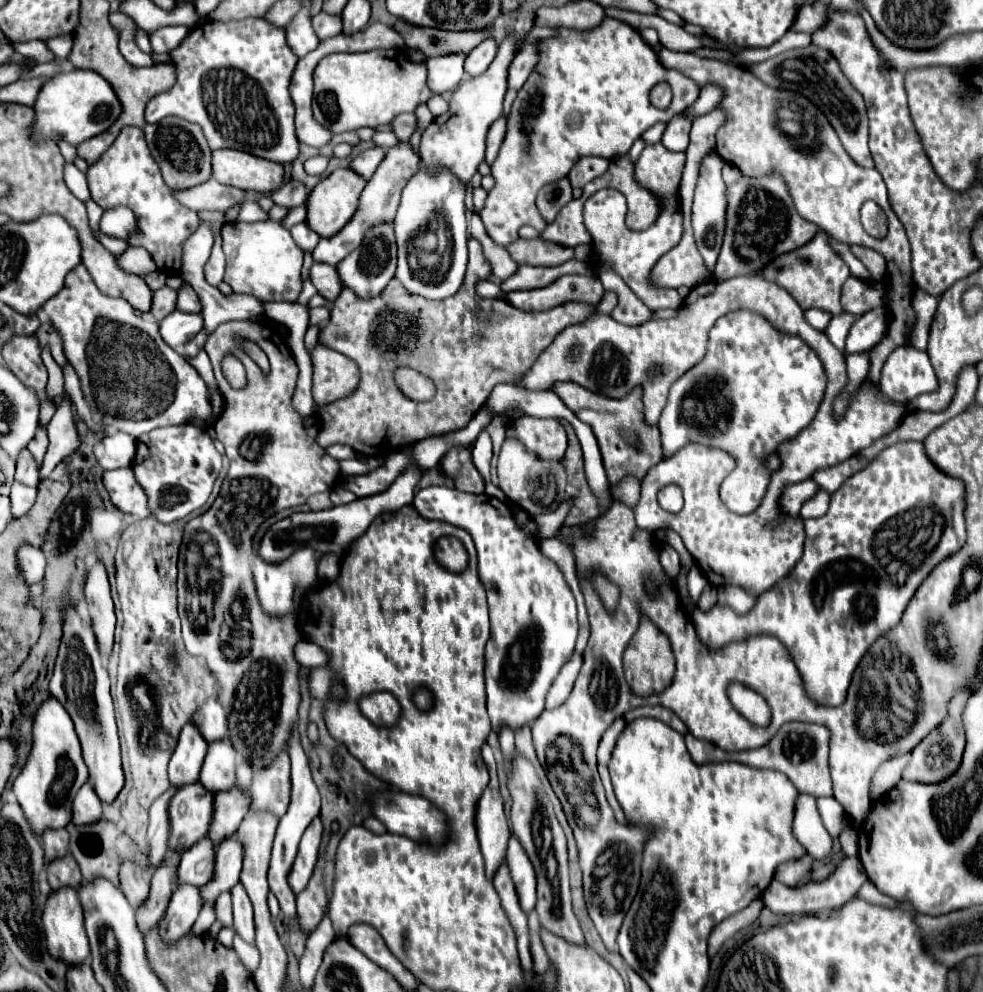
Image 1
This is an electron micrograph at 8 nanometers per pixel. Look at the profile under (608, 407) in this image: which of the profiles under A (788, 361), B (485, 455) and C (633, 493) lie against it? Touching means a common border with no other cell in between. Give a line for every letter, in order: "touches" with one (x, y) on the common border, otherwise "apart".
A: touches (660, 441)
B: apart
C: touches (626, 476)

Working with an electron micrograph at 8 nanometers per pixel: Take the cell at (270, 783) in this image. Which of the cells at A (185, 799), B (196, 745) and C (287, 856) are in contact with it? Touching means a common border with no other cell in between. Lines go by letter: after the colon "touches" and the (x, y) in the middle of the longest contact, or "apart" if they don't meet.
A: apart
B: apart
C: touches (290, 782)

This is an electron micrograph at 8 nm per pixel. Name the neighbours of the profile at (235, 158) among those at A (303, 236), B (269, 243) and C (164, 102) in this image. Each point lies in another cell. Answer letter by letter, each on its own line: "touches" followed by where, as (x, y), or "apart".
A: apart
B: apart
C: touches (251, 154)

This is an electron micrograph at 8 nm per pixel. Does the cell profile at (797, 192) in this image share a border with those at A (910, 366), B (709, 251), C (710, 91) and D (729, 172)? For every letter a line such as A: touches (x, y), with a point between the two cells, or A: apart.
A: touches (883, 365)
B: touches (719, 156)
C: touches (720, 87)
D: touches (735, 166)

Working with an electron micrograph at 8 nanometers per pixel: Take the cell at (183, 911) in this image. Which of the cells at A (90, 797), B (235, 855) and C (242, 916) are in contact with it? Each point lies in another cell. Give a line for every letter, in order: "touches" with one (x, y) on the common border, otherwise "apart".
A: apart
B: touches (201, 895)
C: apart

